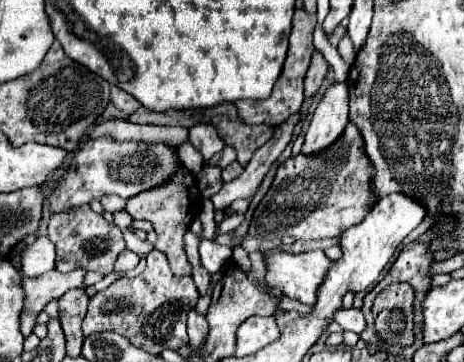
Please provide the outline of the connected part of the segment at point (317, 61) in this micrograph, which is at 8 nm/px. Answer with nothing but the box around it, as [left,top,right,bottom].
[304,53,328,95]

